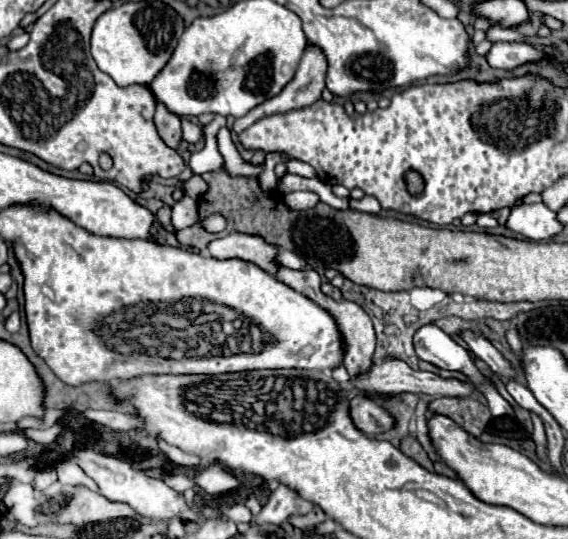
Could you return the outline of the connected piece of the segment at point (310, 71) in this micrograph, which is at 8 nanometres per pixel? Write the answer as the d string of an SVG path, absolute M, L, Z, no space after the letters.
M307 47L295 79L291 79L291 83L287 83L287 87L283 87L283 91L275 95L275 99L267 99L267 103L261 103L247 115L235 119L233 131L241 133L267 115L285 115L287 111L303 109L319 101L321 91L325 89L325 69L327 61L321 51L317 47Z

